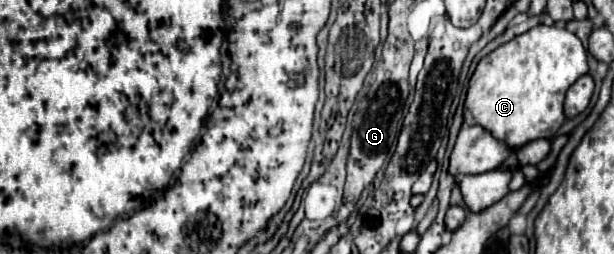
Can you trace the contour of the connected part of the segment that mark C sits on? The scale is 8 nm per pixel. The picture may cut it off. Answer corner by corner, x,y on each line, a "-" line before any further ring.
537,25
527,33
517,35
515,39
503,43
501,47
497,47
477,63
477,69
469,79
469,89
465,97
465,123
481,125
485,131
489,131
497,141
505,143
509,149
519,149
525,143
541,137
555,137
559,127
567,121
563,109
565,93
587,71
589,71
587,51
577,35
573,35
565,27

